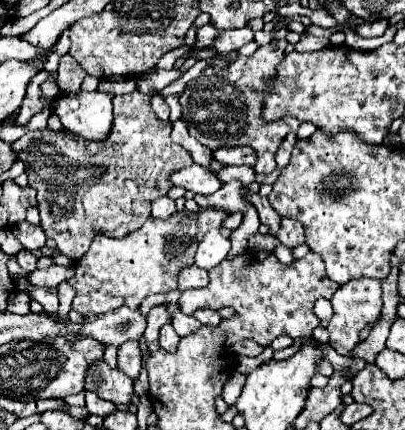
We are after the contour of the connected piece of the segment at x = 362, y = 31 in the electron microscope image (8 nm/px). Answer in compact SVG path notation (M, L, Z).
M379 20L379 22L373 22L373 24L357 24L351 30L361 38L375 38L375 36L381 36L387 30L387 24L389 24L387 20Z

